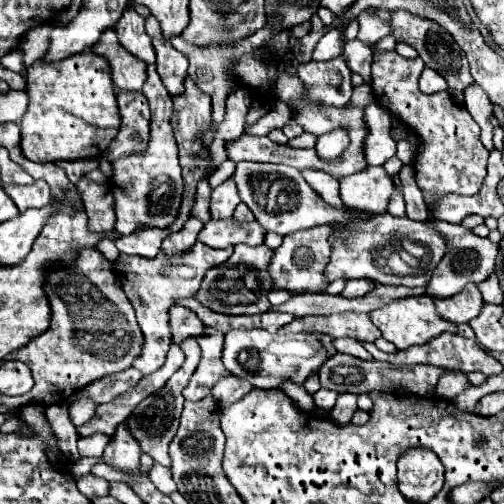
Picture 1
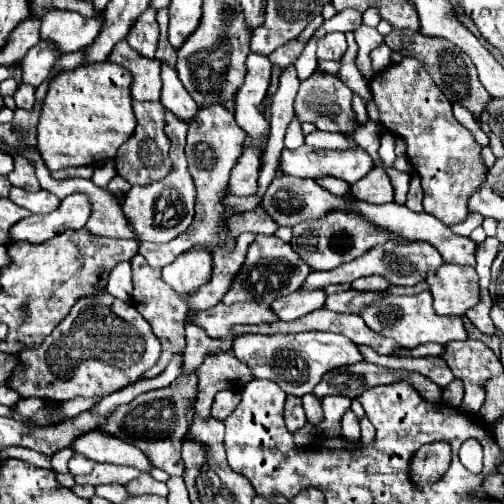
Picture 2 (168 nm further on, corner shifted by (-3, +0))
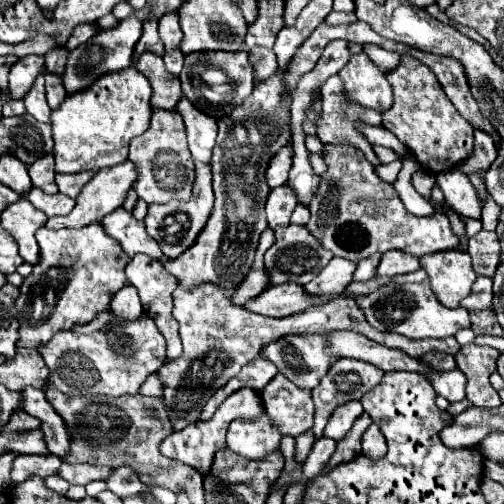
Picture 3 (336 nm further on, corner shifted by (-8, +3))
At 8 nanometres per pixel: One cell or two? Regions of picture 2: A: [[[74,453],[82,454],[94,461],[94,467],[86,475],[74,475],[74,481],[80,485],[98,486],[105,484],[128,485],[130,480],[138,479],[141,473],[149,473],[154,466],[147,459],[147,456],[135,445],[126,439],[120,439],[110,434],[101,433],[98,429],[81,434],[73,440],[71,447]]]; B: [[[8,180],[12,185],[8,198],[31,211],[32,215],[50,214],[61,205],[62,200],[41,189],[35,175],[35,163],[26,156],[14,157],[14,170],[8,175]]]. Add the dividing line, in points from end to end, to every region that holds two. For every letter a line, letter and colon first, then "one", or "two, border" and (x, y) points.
A: two, border (94, 463), (107, 462), (129, 465), (137, 467), (142, 472)
B: two, border (12, 187), (22, 187), (29, 191), (40, 189)

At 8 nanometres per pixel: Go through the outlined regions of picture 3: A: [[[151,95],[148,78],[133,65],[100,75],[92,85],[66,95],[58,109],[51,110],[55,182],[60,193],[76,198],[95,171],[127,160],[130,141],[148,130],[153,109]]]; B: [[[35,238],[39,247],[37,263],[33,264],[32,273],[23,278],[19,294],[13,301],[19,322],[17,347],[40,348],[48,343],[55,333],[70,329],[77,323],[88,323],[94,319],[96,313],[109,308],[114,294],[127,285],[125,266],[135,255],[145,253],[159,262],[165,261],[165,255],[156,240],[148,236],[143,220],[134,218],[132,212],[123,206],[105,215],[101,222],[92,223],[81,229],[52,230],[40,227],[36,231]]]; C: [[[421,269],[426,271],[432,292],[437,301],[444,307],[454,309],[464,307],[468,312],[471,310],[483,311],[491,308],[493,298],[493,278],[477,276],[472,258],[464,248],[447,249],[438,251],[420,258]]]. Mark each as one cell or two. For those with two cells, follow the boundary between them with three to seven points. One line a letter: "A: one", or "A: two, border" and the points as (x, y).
A: two, border (55, 172), (70, 173), (87, 169), (94, 172)
B: two, border (101, 222), (102, 229), (119, 244), (130, 258)
C: two, border (477, 276), (471, 291), (464, 298), (461, 305)

